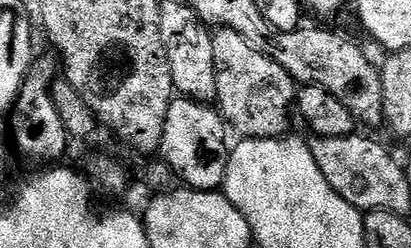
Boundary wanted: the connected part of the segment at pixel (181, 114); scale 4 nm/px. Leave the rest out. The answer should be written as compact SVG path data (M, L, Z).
M176 97L173 98L172 101L172 108L170 109L170 113L168 114L168 121L164 126L164 141L162 144L162 159L163 162L168 164L172 171L174 172L175 178L177 180L180 179L182 182L181 184L187 185L193 191L220 191L221 188L224 186L224 178L229 175L230 168L232 166L232 156L234 154L233 148L230 146L228 147L228 131L230 135L230 127L229 124L226 122L223 115L220 114L219 110L215 106L206 104L206 103L198 103L195 99L185 99L183 97Z

